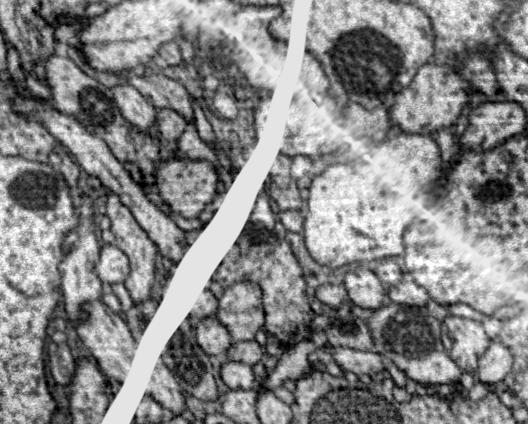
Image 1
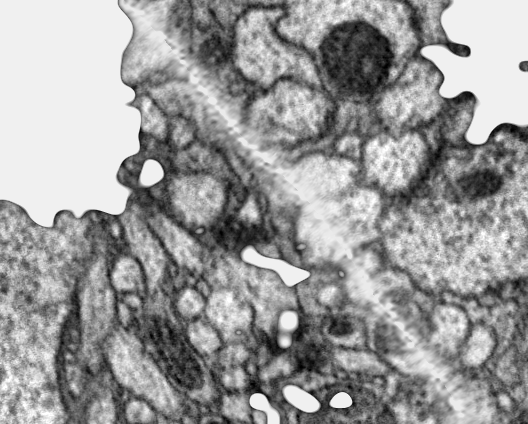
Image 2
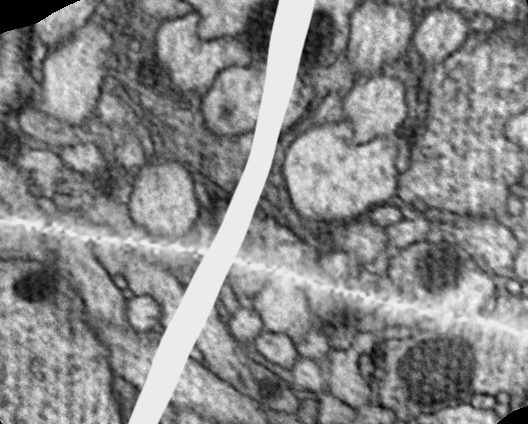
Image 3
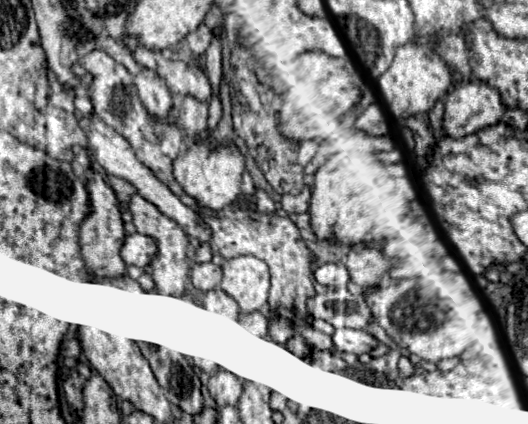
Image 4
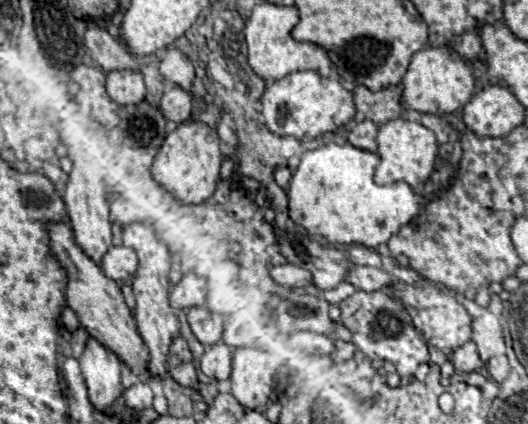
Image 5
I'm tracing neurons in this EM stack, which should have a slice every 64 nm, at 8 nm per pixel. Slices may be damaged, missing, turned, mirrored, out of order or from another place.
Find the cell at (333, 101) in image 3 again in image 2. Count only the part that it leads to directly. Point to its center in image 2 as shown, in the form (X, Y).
(349, 146)

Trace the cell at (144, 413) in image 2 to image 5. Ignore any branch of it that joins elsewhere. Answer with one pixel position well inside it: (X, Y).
(140, 397)

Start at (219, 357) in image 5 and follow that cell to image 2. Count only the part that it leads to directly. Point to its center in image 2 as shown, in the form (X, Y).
(237, 380)

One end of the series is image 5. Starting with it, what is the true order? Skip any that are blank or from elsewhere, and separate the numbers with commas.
5, 3, 4, 1, 2

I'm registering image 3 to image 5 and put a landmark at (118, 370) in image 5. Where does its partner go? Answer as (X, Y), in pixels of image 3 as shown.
(214, 421)

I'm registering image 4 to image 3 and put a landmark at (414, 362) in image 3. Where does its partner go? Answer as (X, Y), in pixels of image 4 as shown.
(325, 417)

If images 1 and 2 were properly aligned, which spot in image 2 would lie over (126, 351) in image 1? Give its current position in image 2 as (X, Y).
(136, 358)

